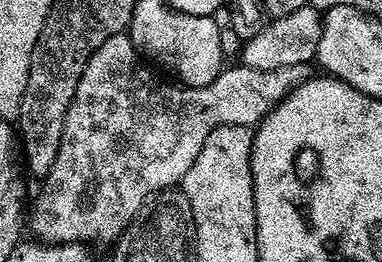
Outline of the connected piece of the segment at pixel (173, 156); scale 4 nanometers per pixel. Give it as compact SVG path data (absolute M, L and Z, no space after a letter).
M127 33L111 35L109 41L89 57L85 73L81 73L81 81L77 81L77 93L65 113L61 145L53 169L42 180L43 188L35 199L35 208L29 211L29 231L35 234L32 236L36 240L47 245L87 245L90 239L110 244L118 240L143 203L158 191L174 188L183 175L189 173L189 165L193 165L197 153L201 153L201 145L205 145L205 137L209 137L213 129L221 125L254 128L294 87L313 75L311 63L264 71L236 65L220 70L209 85L188 87L174 82L162 83L143 66L147 65Z

